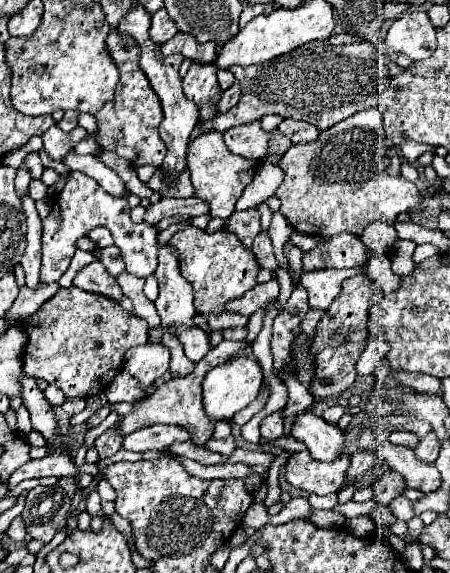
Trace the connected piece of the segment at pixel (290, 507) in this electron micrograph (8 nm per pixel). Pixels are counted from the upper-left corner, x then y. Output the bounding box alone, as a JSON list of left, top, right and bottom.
[266,497,312,525]

